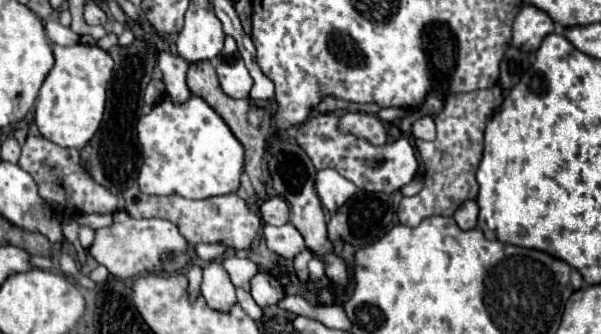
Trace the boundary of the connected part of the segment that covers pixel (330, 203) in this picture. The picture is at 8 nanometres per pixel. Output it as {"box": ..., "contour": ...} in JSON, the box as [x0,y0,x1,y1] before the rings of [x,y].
{"box":[316,169,358,211],"contour":[[[322,169],[316,175],[316,193],[328,211],[342,207],[356,191],[358,187],[344,179],[336,169]]]}

